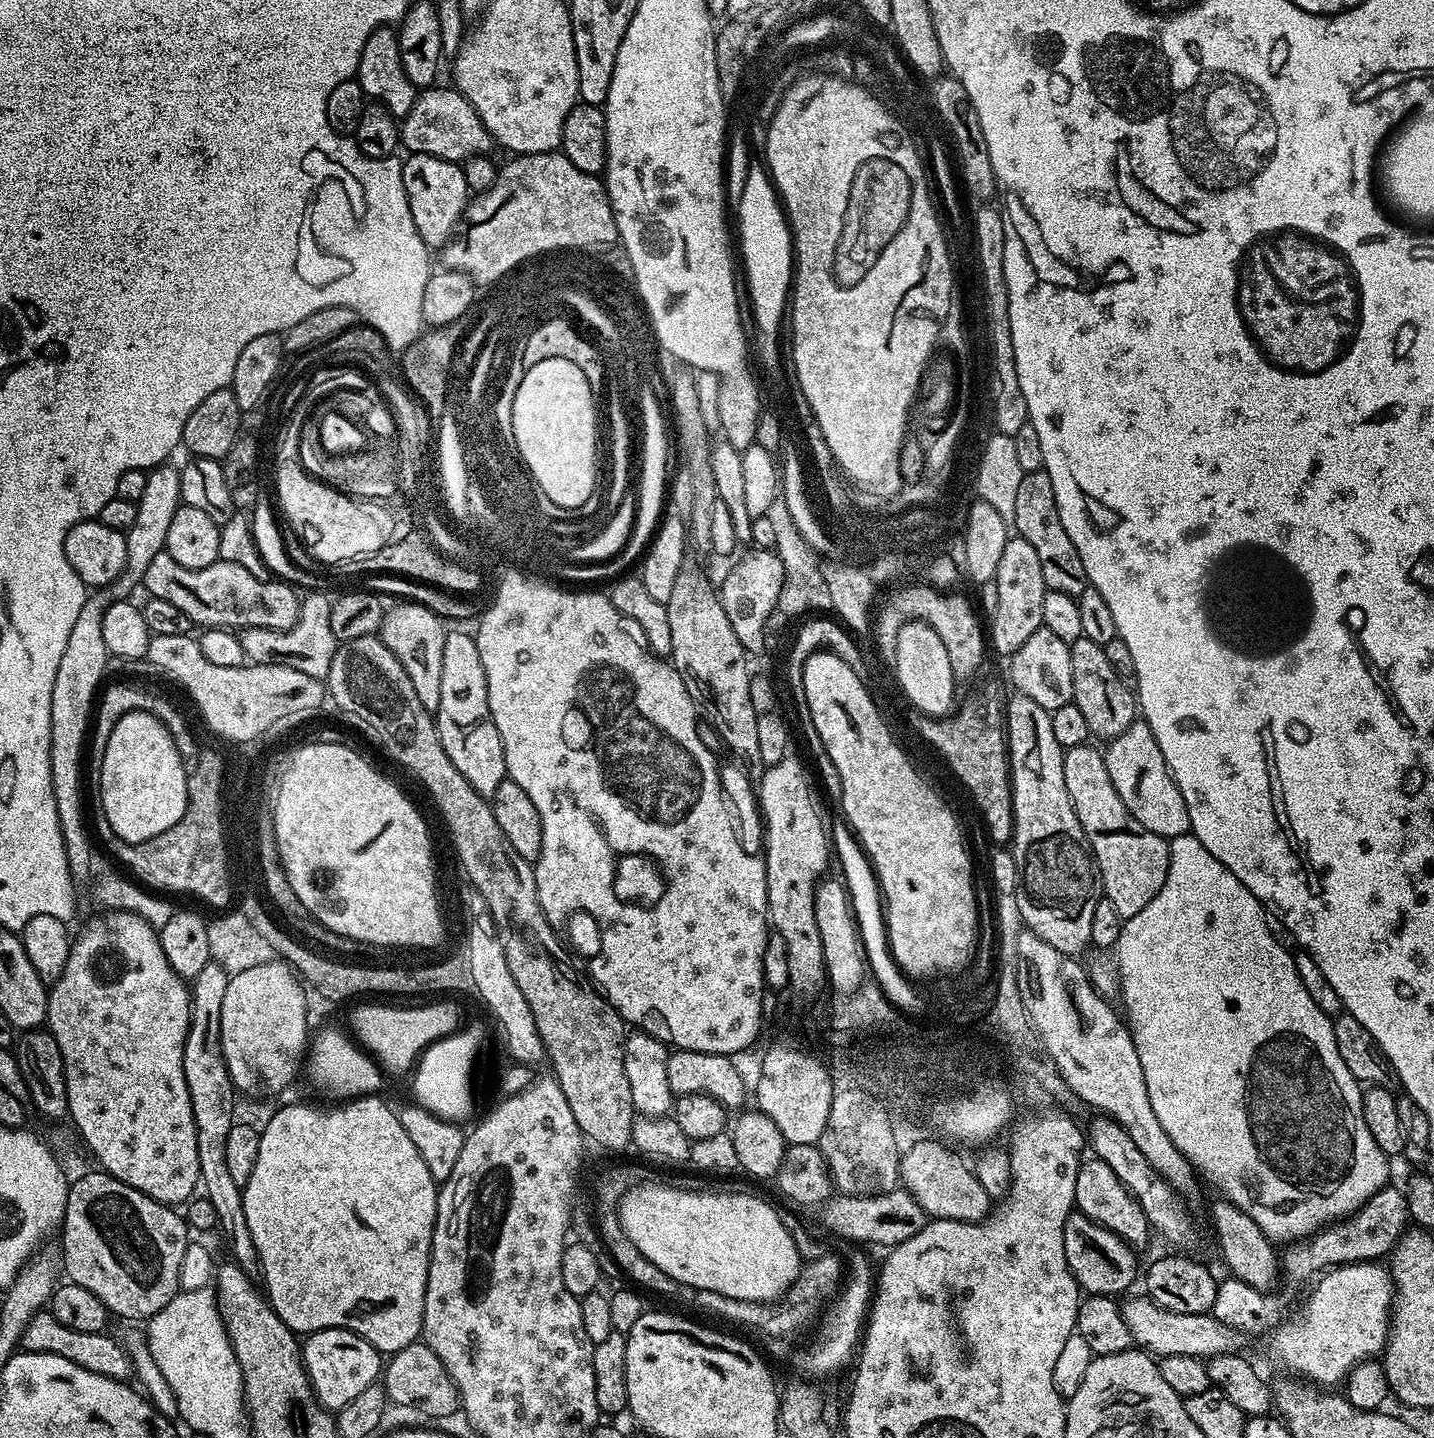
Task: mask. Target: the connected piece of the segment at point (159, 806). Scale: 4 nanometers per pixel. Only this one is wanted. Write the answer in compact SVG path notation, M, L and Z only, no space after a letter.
M131 712L118 718L118 726L110 730L110 738L100 760L100 808L102 819L110 822L112 835L131 844L141 844L174 826L182 818L188 805L188 773L182 758L170 738L170 730L154 714Z

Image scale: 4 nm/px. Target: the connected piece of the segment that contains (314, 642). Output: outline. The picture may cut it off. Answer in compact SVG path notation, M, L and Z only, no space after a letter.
M312 590L303 597L300 605L300 617L294 626L284 632L282 630L266 630L265 628L246 628L239 633L240 645L245 657L253 664L281 664L294 670L302 670L302 674L310 674L310 678L323 681L330 670L330 662L334 662L337 638L330 628L330 614L333 601L328 598L327 591Z

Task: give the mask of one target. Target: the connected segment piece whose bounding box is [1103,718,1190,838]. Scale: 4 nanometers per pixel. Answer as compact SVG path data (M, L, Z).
M1137 718L1125 732L1118 734L1118 738L1107 741L1103 753L1106 771L1110 774L1110 782L1114 782L1114 790L1118 790L1118 798L1126 802L1126 810L1130 810L1130 814L1134 814L1134 818L1142 822L1146 830L1165 838L1189 835L1190 814L1186 810L1186 802L1166 766L1166 758L1162 758L1162 750L1158 750L1154 730L1150 730L1150 726L1143 718Z

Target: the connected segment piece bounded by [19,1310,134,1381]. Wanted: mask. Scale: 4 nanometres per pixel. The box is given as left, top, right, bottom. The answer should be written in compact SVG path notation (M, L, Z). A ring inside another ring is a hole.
M41 1310L38 1314L34 1314L34 1318L26 1326L19 1347L26 1352L58 1354L62 1358L70 1358L70 1362L78 1362L78 1366L86 1366L86 1370L94 1370L96 1374L106 1374L106 1378L127 1381L134 1372L132 1355L119 1339L115 1340L108 1335L107 1331L70 1330L70 1326L62 1326L62 1322L58 1322L52 1311Z

